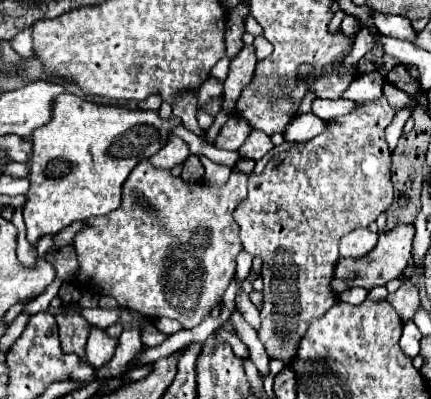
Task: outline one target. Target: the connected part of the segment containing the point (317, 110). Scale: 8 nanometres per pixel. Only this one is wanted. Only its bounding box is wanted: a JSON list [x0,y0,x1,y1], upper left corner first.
[311,98,355,120]

